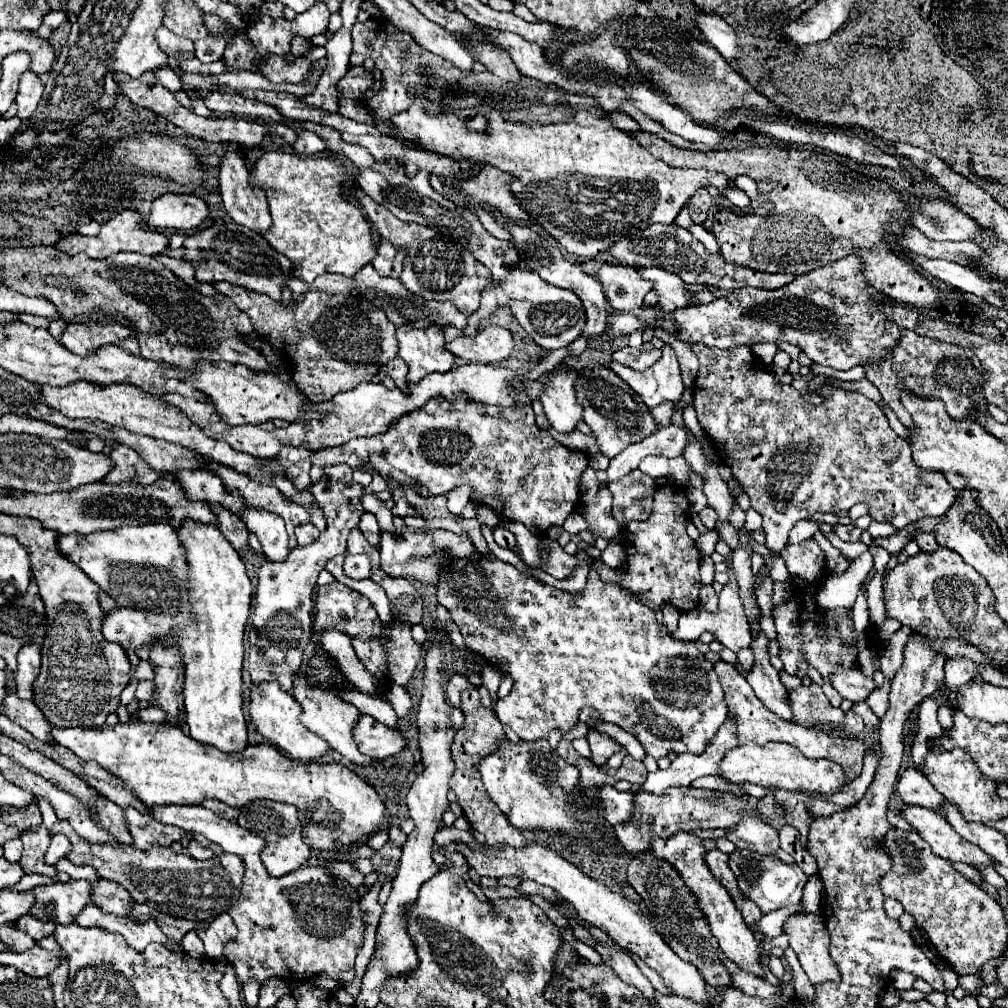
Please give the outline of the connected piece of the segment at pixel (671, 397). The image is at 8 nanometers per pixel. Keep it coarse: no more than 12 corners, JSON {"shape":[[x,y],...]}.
{"shape":[[670,345],[650,369],[608,367],[650,409],[676,403],[684,391],[678,359]]}

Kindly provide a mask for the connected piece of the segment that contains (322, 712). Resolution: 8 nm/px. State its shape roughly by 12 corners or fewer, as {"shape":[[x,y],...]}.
{"shape":[[296,675],[302,721],[356,765],[376,765],[352,733],[360,711]]}

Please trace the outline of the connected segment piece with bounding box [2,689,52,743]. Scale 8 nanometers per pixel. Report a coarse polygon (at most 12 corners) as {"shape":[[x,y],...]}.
{"shape":[[8,689],[2,709],[10,721],[48,739],[48,725],[34,701]]}

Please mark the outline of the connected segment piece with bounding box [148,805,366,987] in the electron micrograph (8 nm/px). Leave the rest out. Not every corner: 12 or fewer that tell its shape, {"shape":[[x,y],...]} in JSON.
{"shape":[[200,805],[152,819],[244,859],[238,983],[354,981],[360,893],[324,867],[272,879],[266,841]]}

